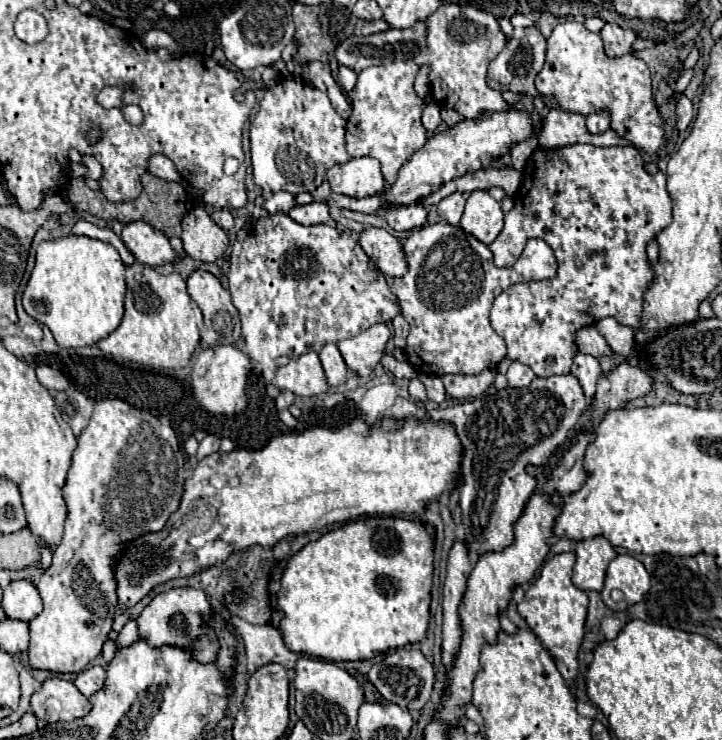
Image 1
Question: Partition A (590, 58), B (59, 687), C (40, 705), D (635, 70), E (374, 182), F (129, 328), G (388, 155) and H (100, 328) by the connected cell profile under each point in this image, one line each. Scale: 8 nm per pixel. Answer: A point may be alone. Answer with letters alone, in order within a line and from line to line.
A D
B C
E
F
G
H

